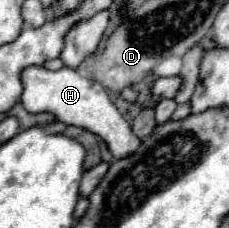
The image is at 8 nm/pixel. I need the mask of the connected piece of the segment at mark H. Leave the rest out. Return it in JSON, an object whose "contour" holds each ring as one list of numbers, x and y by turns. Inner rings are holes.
{"contour":[[30,66,22,72,22,82,24,82,24,92,22,92,22,106,32,112,50,112,58,122,66,126,78,126,84,128,92,134,98,134,110,148,110,152,116,158,124,158,140,146,140,138,132,134,130,124,122,118,122,114,116,110,112,104,108,92,100,82,92,78,84,78,80,72,72,68,60,68,56,72,40,68,40,66]]}

